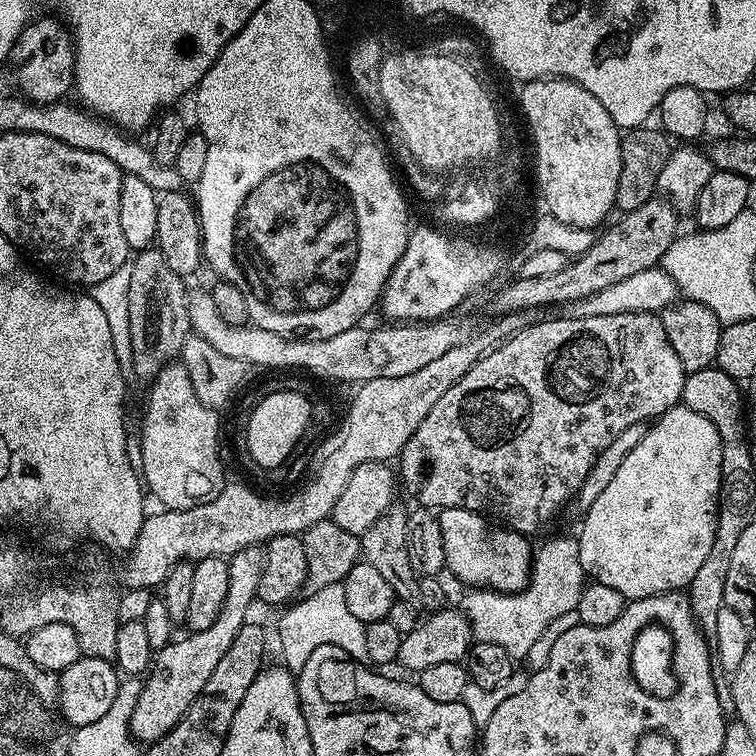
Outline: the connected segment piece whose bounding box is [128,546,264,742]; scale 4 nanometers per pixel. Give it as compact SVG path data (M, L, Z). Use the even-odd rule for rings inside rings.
M259 547L243 548L234 553L228 560L226 602L218 618L214 618L214 622L211 626L206 626L206 630L192 632L181 640L180 637L173 639L172 643L155 653L154 663L141 683L138 702L128 723L137 741L161 740L183 718L186 710L190 710L194 698L202 694L202 686L206 686L214 666L222 662L226 650L230 650L230 642L238 638L238 630L242 630L242 626L249 619L248 607L257 603L256 591L260 585L263 565L264 554Z

